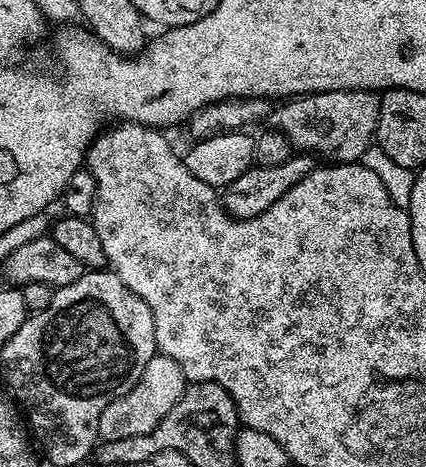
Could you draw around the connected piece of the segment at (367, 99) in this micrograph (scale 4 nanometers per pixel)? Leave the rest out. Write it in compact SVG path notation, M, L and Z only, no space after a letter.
M331 90L321 94L301 94L287 99L277 105L270 115L275 129L286 136L293 151L301 154L311 154L320 160L327 160L332 164L341 162L359 162L374 144L376 129L378 128L378 108L380 94L370 90Z

